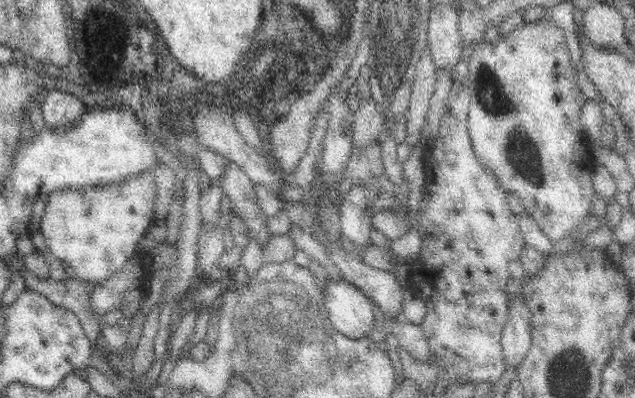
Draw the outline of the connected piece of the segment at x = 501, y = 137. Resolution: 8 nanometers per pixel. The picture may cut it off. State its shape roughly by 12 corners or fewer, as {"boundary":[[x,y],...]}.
{"boundary":[[562,28],[473,47],[477,161],[553,243],[594,163]]}

